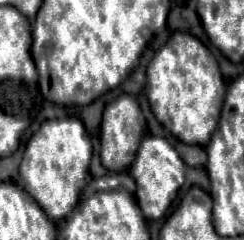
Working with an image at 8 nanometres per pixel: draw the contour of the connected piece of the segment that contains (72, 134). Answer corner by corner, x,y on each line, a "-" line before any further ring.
79,118
47,120
27,142
19,170
23,188
37,200
51,220
65,218
78,204
81,188
88,183
91,154
91,140

